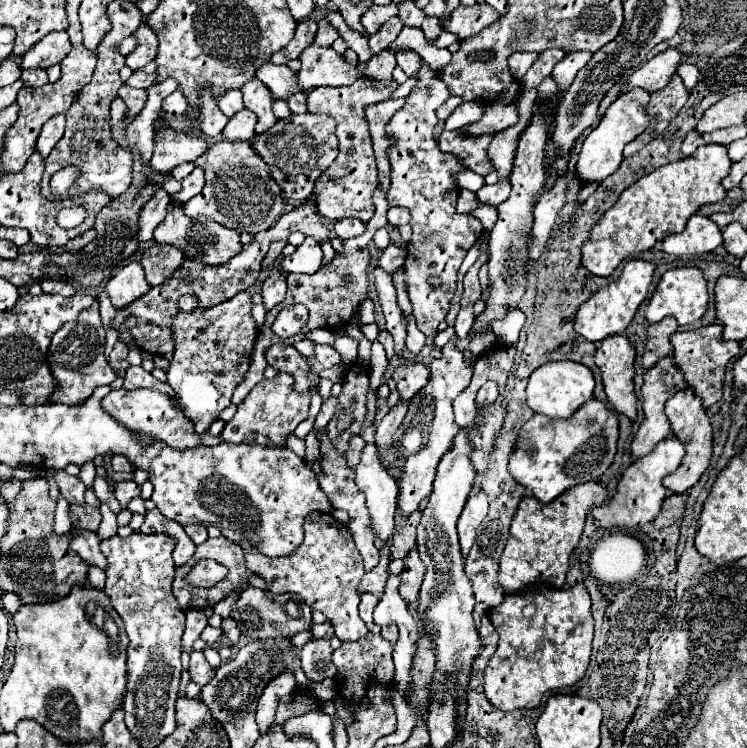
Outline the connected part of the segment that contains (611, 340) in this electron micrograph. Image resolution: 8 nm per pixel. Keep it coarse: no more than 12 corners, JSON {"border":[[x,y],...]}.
{"border":[[625,335],[597,343],[595,365],[615,411],[637,417],[635,347]]}

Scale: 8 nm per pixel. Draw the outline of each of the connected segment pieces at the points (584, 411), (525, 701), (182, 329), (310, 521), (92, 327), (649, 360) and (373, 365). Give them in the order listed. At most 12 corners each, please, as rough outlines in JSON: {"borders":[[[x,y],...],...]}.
{"borders":[[[591,399],[569,419],[533,415],[509,473],[541,503],[597,481],[619,419]],[[583,585],[505,595],[483,689],[535,709],[587,671]],[[249,291],[179,313],[167,383],[205,433],[257,339]],[[311,513],[291,557],[247,551],[271,593],[297,593],[341,641],[365,637],[351,531]],[[99,301],[65,323],[47,359],[55,403],[79,405],[115,371]],[[665,317],[647,329],[641,365],[653,367],[671,355],[677,321]],[[379,341],[371,351],[371,383],[375,393],[383,385],[387,367],[385,349]]]}

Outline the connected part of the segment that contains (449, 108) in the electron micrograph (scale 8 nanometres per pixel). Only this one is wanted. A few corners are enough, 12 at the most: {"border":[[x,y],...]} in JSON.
{"border":[[449,97],[441,107],[437,117],[445,121],[461,99]]}

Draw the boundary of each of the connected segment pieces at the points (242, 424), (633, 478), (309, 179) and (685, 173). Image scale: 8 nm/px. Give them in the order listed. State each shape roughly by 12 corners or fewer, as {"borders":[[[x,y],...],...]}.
{"borders":[[[293,377],[261,379],[221,433],[227,443],[285,447],[307,419]],[[675,437],[635,459],[613,499],[591,511],[603,529],[639,531],[685,455]],[[327,115],[253,137],[283,195],[305,201],[337,157]],[[703,145],[629,185],[593,225],[583,267],[681,233],[725,199],[725,145]]]}

